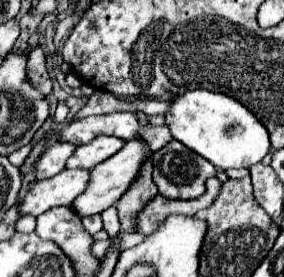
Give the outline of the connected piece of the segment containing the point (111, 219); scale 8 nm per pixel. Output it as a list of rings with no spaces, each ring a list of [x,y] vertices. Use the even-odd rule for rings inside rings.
[[[111,206],[101,216],[103,216],[103,230],[109,234],[109,238],[115,238],[119,234],[119,230],[121,230],[121,222],[117,218],[117,208]]]

